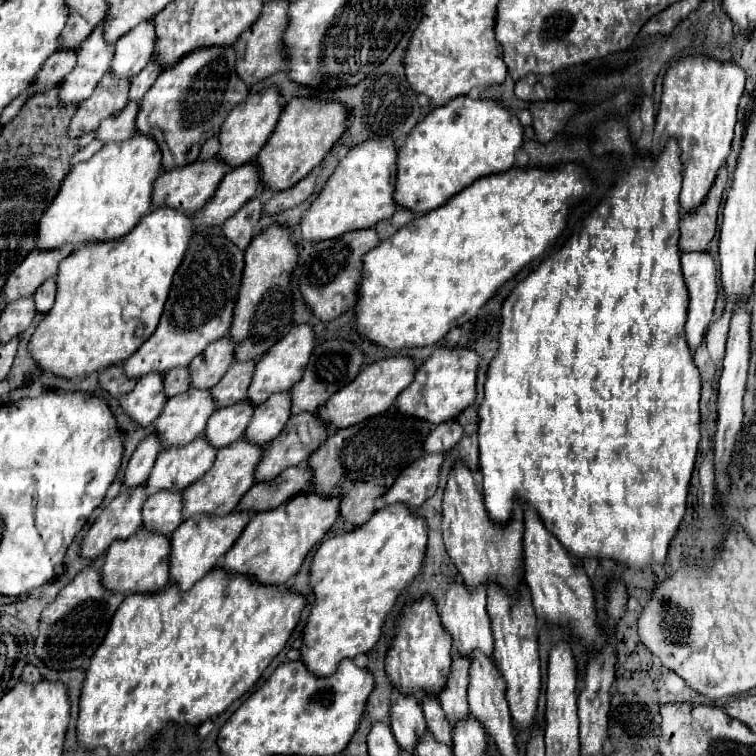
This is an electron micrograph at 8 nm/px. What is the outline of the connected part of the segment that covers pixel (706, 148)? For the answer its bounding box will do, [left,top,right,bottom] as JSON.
[653,56,745,212]

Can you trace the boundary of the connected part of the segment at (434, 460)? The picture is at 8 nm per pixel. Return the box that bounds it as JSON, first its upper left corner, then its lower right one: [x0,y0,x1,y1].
[381,454,443,508]

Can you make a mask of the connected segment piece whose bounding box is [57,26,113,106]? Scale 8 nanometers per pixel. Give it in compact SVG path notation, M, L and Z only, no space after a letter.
M97 26L89 38L85 42L81 42L81 46L77 48L77 66L63 78L61 86L59 86L59 102L63 106L67 104L79 104L83 102L85 98L91 96L91 92L95 90L97 82L109 72L109 66L111 66L111 60L113 60L113 44L107 44L105 38L103 38L103 26Z

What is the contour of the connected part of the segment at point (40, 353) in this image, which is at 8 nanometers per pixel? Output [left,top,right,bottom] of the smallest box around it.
[29,208,193,380]

